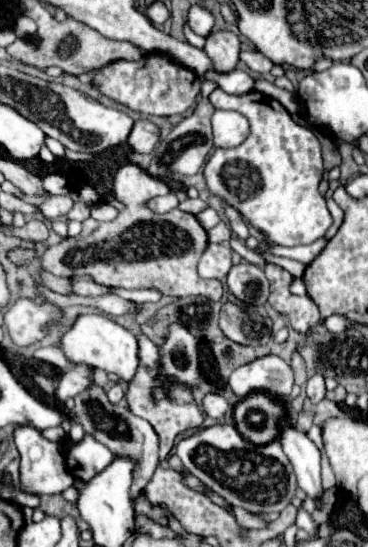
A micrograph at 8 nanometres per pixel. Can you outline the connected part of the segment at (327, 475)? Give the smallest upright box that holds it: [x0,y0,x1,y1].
[322,453,336,489]

